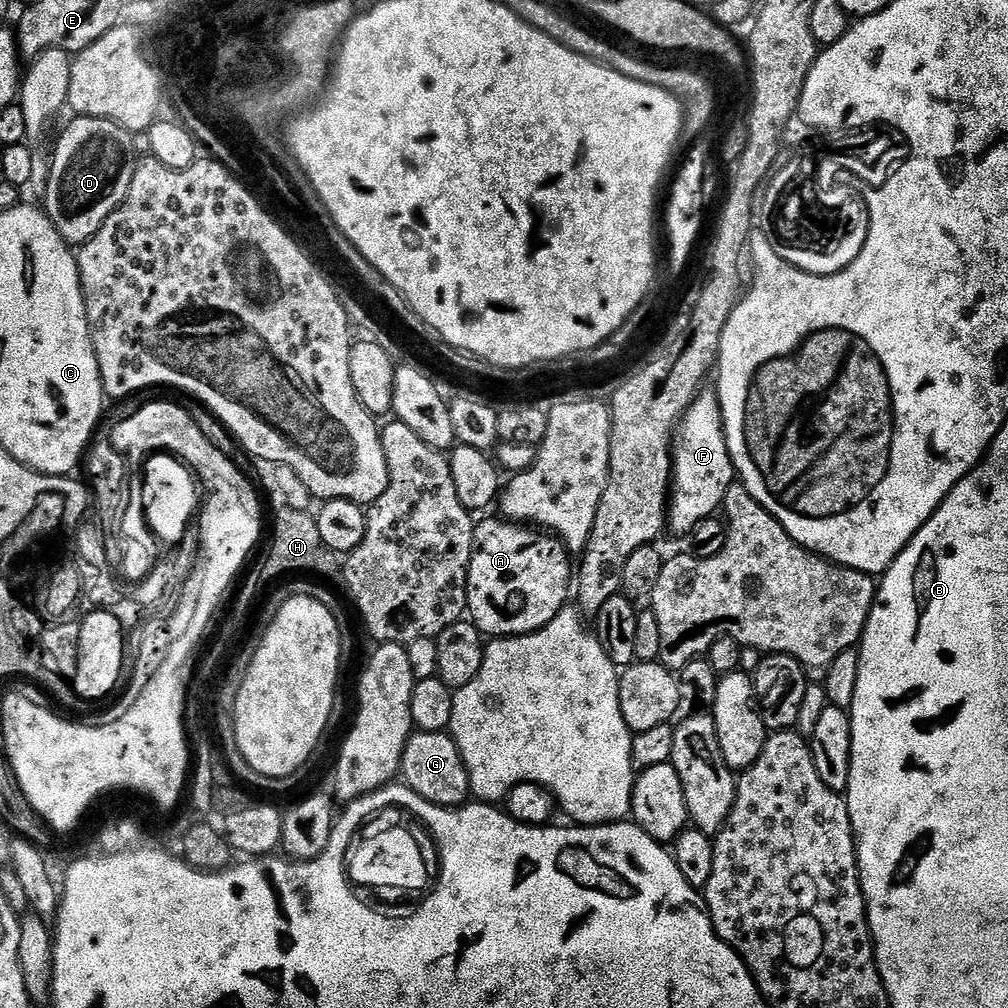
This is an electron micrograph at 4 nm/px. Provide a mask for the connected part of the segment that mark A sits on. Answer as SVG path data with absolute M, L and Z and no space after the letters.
M495 518L496 520L484 520L475 525L472 530L472 557L470 558L470 566L468 567L468 611L467 615L472 616L472 620L476 623L476 628L480 632L485 632L485 637L499 638L501 636L525 636L531 632L537 632L542 626L546 626L563 610L570 600L570 585L574 580L574 568L568 565L570 559L569 553L563 544L551 535L545 534L540 530L533 530L528 526L521 526L511 523L503 518Z

